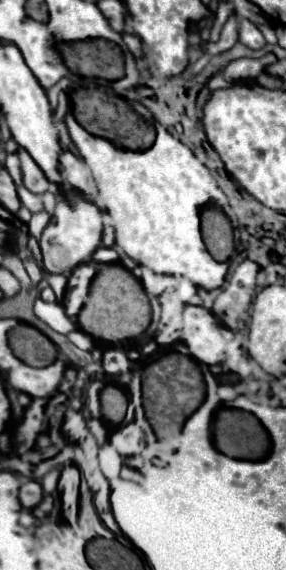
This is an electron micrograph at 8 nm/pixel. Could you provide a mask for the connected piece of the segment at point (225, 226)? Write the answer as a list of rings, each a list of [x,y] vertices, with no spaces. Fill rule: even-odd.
[[[71,113],[65,117],[65,123],[99,189],[115,229],[117,247],[155,273],[181,275],[205,291],[219,289],[225,283],[229,269],[227,263],[219,261],[229,261],[235,249],[233,227],[229,221],[235,219],[235,213],[209,169],[191,153],[191,149],[161,125],[153,147],[135,153],[117,149],[111,141],[87,133]],[[207,205],[217,205],[219,209]]]

